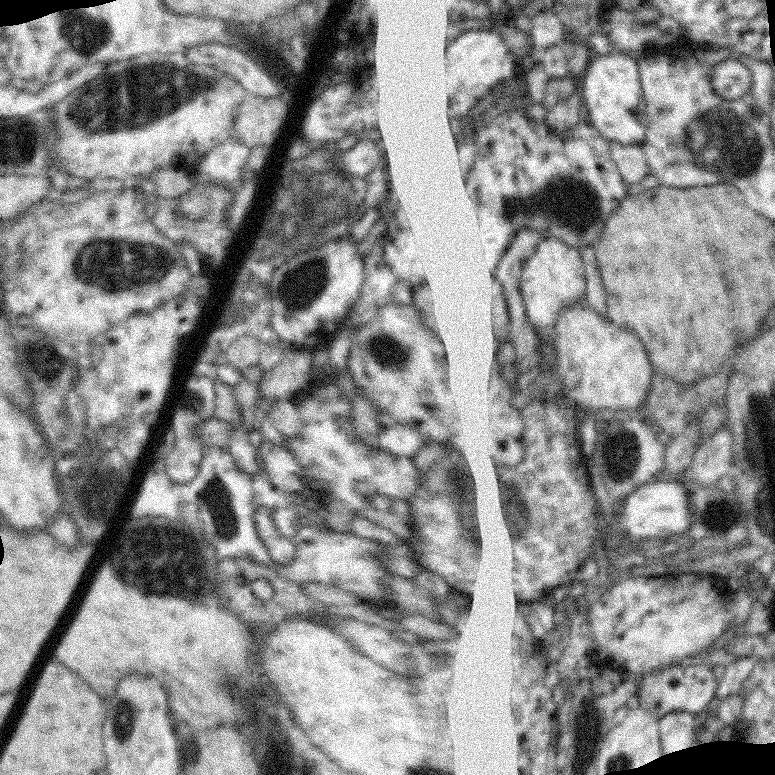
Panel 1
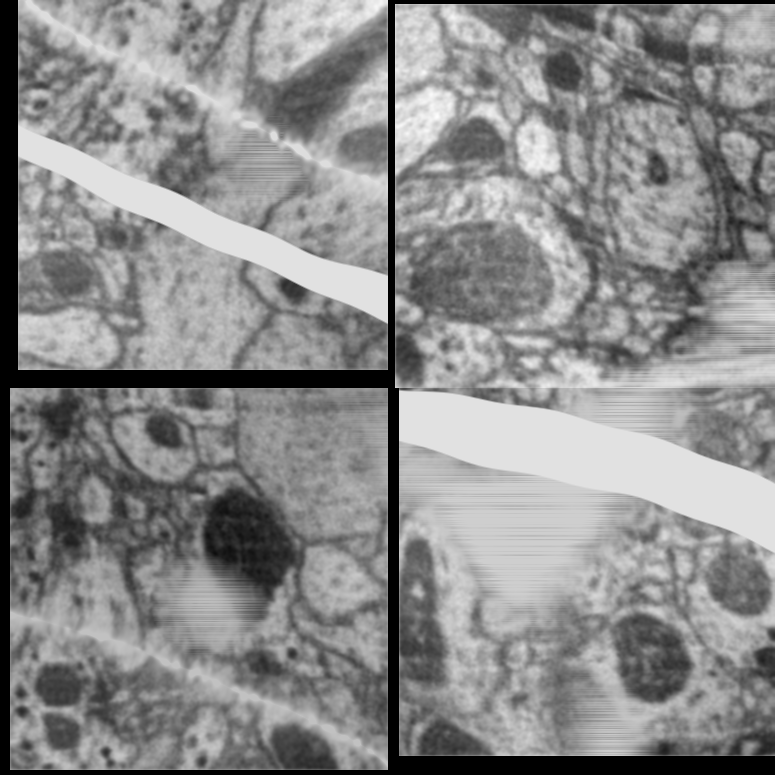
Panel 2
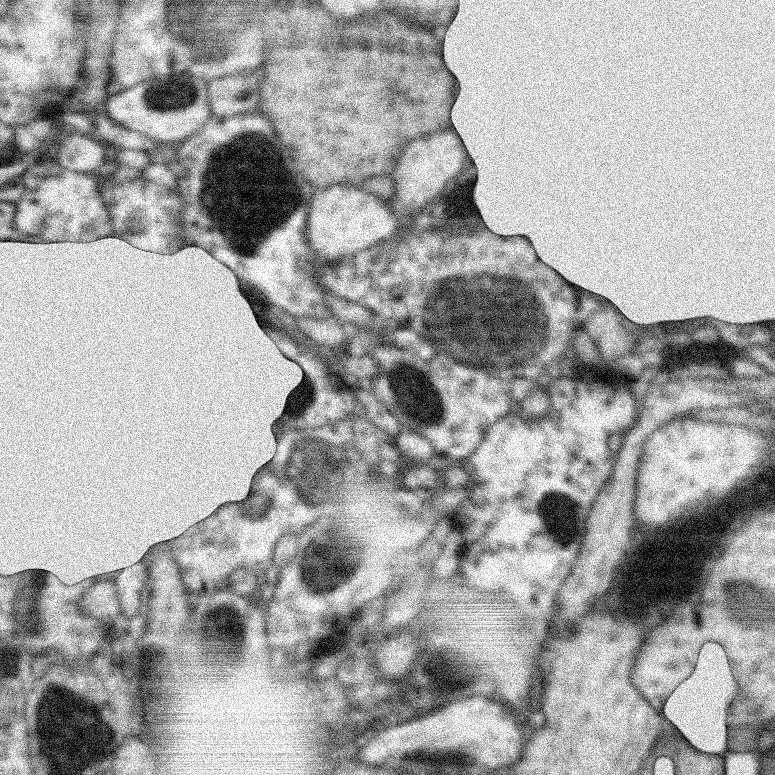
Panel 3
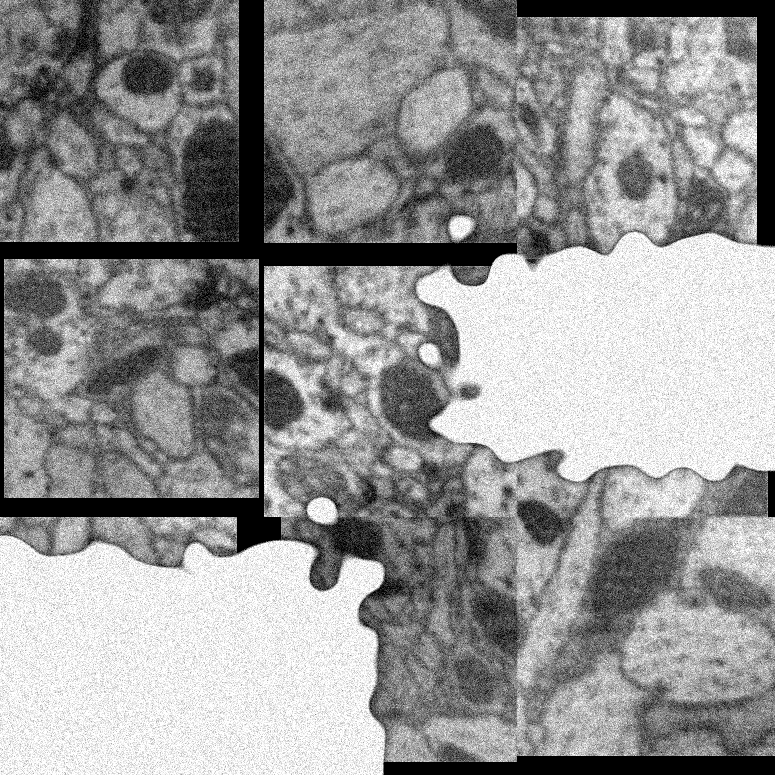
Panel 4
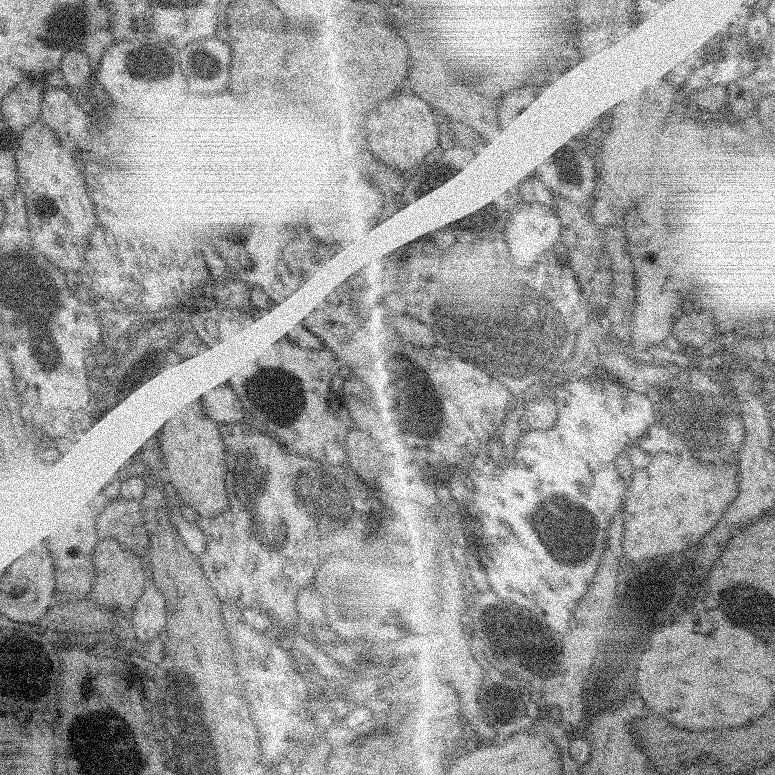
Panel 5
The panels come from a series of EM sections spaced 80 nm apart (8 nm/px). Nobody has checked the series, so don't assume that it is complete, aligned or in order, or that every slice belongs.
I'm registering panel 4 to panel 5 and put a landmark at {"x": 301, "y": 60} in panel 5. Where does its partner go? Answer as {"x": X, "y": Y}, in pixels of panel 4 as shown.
{"x": 325, "y": 53}

